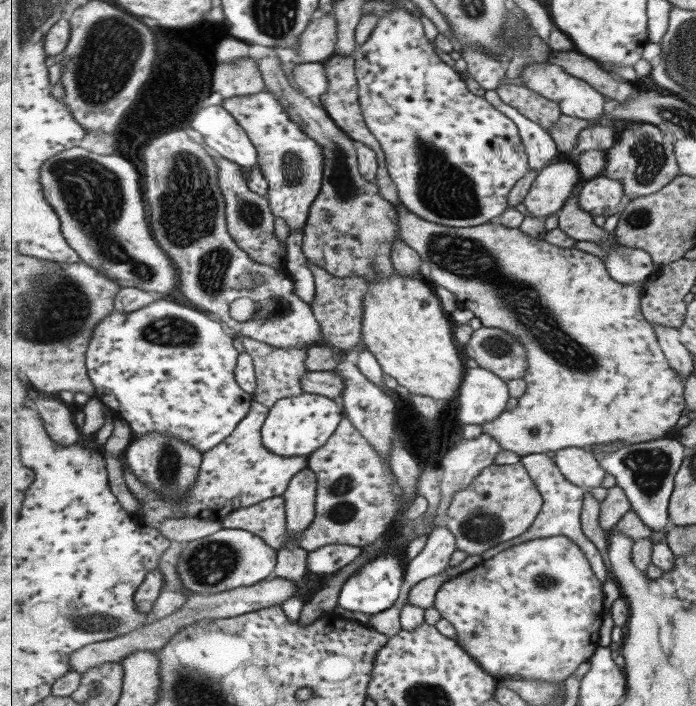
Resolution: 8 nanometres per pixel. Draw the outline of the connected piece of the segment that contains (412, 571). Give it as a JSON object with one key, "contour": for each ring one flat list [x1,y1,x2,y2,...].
{"contour":[[444,525,430,534,421,552,407,562,406,580,399,603,408,600,410,591,416,584,451,566,452,556,458,549,456,540,457,537]]}

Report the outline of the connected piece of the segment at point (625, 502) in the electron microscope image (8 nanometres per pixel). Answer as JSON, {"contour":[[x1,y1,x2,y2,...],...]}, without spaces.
{"contour":[[615,482,606,486,606,496,601,501,601,528,610,533,616,524,630,511,632,502,626,492]]}

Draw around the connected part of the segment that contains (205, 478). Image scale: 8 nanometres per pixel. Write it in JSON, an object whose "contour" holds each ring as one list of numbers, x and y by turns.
{"contour":[[256,401,252,402,252,407,249,409,248,415,240,422,240,426,237,427,223,443,204,454,197,482,188,492,188,497,180,503,170,503,166,501,157,491,154,491,154,488,151,488,148,484,144,484,126,462,124,466,124,477,130,488,130,492,140,504,143,522,150,527,159,529,162,522,168,518,180,519,183,517,199,517,219,521,227,518,232,512,240,508,251,507,263,503,264,500,284,495,285,491,288,490,289,485,292,483,292,478,300,474,301,470,308,467,308,457,279,456,277,453,271,452,268,448,265,448,262,428,264,427,269,413,270,408,265,406,265,404]]}

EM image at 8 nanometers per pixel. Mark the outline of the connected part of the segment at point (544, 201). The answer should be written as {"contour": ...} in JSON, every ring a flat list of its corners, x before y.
{"contour":[[561,158,539,173,523,202,532,216,546,220,560,212,579,185,582,174,579,166]]}

